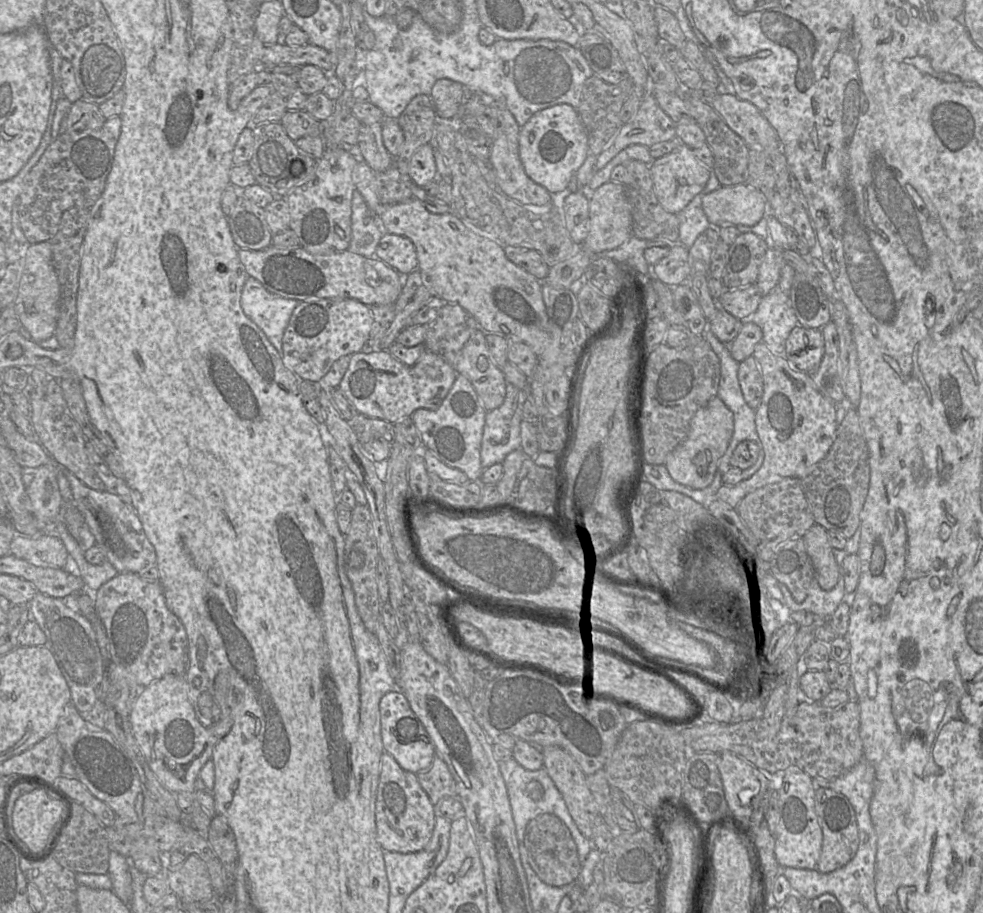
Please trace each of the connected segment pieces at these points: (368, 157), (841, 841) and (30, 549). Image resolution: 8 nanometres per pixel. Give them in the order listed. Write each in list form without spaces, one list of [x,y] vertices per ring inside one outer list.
[[[362,124],[358,133],[358,157],[375,173],[386,171],[394,163],[394,158],[383,144],[382,124]]]
[[[827,787],[815,789],[814,811],[822,830],[822,846],[816,870],[829,873],[846,865],[858,850],[859,830],[856,814],[846,796]]]
[[[16,535],[11,542],[9,555],[37,567],[61,570],[68,568],[68,552],[58,537]]]

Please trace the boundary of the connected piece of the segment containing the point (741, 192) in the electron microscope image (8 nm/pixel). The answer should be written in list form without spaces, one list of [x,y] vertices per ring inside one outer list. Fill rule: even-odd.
[[[746,183],[718,187],[704,195],[702,206],[713,227],[754,226],[768,214],[765,195]]]

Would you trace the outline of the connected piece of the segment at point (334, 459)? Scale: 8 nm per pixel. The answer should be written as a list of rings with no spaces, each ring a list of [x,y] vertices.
[[[318,423],[323,442],[328,451],[331,481],[336,498],[343,492],[350,491],[359,505],[367,505],[367,498],[356,476],[350,471],[345,461],[336,452],[336,443],[324,423]]]

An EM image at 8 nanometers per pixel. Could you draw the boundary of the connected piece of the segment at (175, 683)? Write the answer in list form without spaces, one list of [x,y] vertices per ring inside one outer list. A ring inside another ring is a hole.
[[[166,676],[145,686],[130,711],[132,733],[160,784],[172,793],[194,792],[195,781],[204,764],[211,759],[213,749],[220,738],[214,736],[198,721],[189,701],[189,689],[184,676]]]

